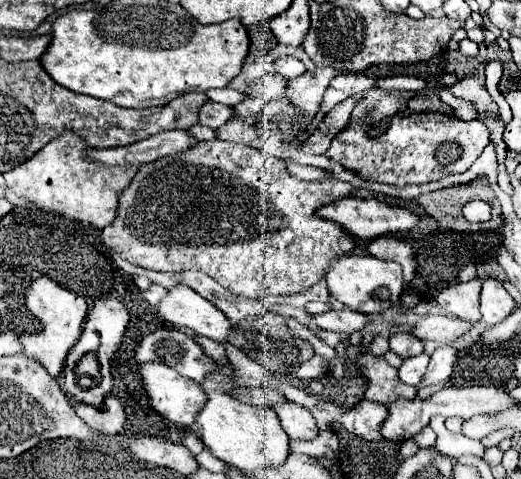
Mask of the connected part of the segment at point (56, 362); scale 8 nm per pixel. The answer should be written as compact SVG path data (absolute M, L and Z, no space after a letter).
M48 277L36 279L32 283L26 299L28 299L28 309L32 311L32 315L36 315L42 321L43 330L36 334L20 333L18 335L18 339L22 343L22 353L26 357L32 357L34 361L38 361L42 367L46 367L46 371L52 377L56 377L62 371L70 349L74 347L74 343L78 341L78 337L82 333L82 323L86 319L88 305L86 305L84 297L62 289L58 283L54 283Z

